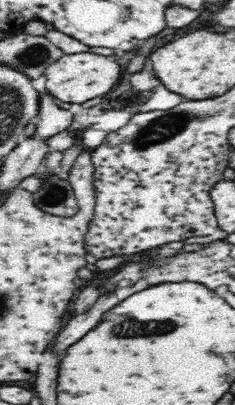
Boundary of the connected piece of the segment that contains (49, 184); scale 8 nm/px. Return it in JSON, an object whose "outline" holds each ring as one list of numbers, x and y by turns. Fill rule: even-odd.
{"outline":[[50,169,49,171,54,172,54,175,46,176,42,180,42,189,39,192,32,193,34,205,36,205,45,214,54,216,74,216,79,210,78,202,75,198,73,186,69,182,69,179,60,179,56,175,56,171]]}

